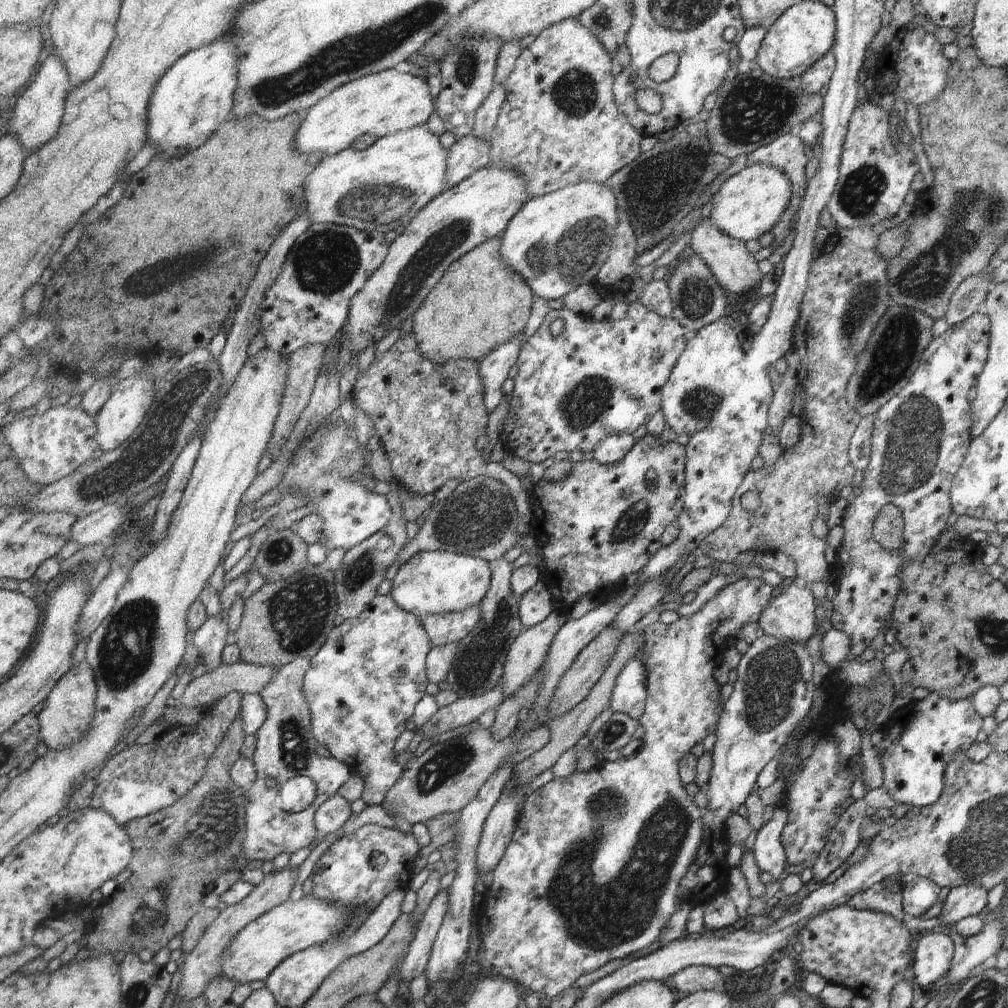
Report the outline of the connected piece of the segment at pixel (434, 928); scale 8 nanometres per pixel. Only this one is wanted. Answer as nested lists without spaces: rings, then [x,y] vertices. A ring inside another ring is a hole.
[[[450,886],[437,893],[418,926],[415,940],[411,943],[409,954],[399,974],[406,984],[426,971],[438,932],[448,911],[449,888]]]

